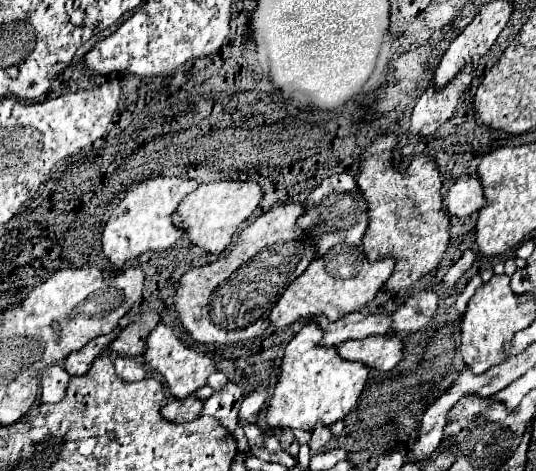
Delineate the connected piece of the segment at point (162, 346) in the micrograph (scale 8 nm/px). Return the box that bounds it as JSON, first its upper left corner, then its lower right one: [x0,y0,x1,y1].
[143,324,215,398]

